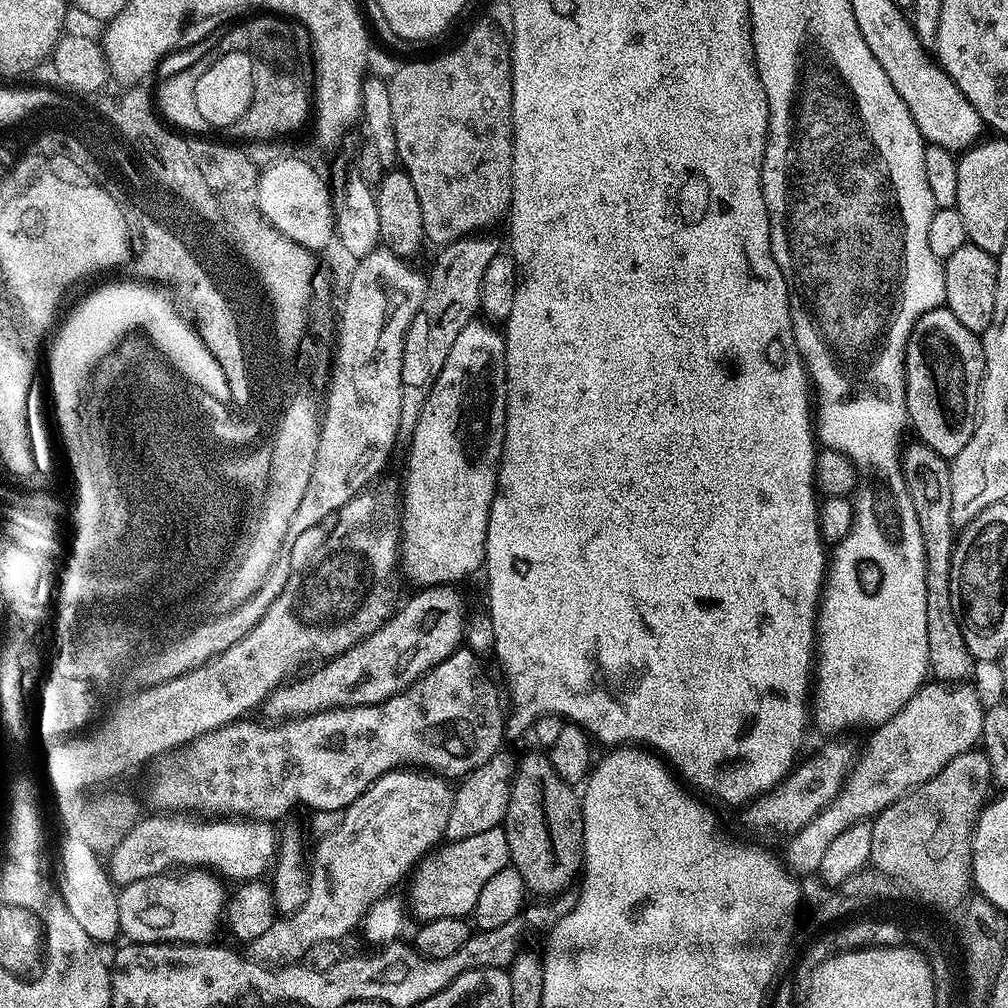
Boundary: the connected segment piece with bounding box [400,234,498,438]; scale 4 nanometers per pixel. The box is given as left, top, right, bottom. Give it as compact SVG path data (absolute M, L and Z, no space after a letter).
M490 234L463 236L453 244L445 244L439 249L432 273L427 273L426 294L422 306L414 318L408 338L404 343L402 356L402 414L400 415L400 436L411 438L414 426L422 414L422 406L438 378L446 358L450 355L450 346L458 339L458 334L470 321L477 319L481 311L480 295L486 278L486 268L496 256L498 245Z

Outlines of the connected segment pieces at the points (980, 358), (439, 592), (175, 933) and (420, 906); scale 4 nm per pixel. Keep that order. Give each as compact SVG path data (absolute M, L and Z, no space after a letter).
M941 306L930 310L926 314L922 314L918 318L918 322L914 322L914 326L910 330L910 338L904 347L904 385L906 386L906 406L908 407L908 420L910 428L917 432L919 443L930 446L930 450L934 450L939 456L951 458L958 454L958 450L962 450L962 446L966 446L966 442L970 442L970 438L976 429L976 418L978 415L978 401L980 398L980 383L984 381L984 345L981 337L975 332L966 330L966 326L962 326L962 322L958 322L958 318L954 318L954 314L947 306Z
M433 584L421 588L424 589L414 593L409 600L407 597L395 615L381 628L374 630L374 634L370 634L341 656L333 656L331 660L321 663L317 667L320 668L317 672L312 672L301 680L285 682L274 689L262 705L262 713L264 712L265 716L263 719L268 722L285 722L313 716L316 712L331 712L335 708L361 708L367 704L380 704L384 700L389 700L391 696L404 692L414 681L421 680L434 666L450 658L450 654L454 654L464 640L466 609L464 610L455 587Z
M207 871L193 876L193 880L179 880L176 874L165 874L123 885L118 892L121 933L134 944L209 943L226 912L226 891Z
M503 827L494 830L485 830L483 834L474 834L470 838L462 838L447 843L446 847L430 864L423 863L418 870L420 877L417 878L416 884L419 887L416 892L416 912L420 915L421 921L433 920L434 918L450 918L458 916L461 918L475 913L478 894L482 894L482 886L498 874L498 870L509 867L510 847L507 846L507 834Z

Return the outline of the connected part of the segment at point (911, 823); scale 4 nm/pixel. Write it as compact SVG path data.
M987 751L958 754L958 758L938 770L934 778L919 784L874 817L870 862L904 876L905 880L912 880L927 900L953 904L959 909L973 887L972 830L989 799L988 787L993 784Z

